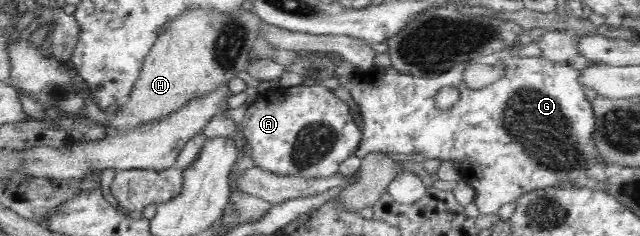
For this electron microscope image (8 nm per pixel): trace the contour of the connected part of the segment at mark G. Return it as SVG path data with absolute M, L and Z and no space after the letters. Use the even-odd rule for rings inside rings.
M504 47L501 51L497 53L490 53L484 56L480 56L476 59L476 63L484 63L486 65L496 65L496 63L502 63L506 65L506 76L496 83L492 83L489 87L484 87L483 89L471 89L466 85L463 79L463 74L465 69L470 64L468 62L458 63L457 65L450 66L450 69L444 70L442 73L436 75L436 77L416 77L414 75L401 73L394 66L390 66L387 69L372 68L369 71L362 71L362 69L357 69L354 74L352 81L348 81L347 85L340 83L340 79L328 79L328 81L323 79L310 79L305 78L302 81L302 85L310 86L322 86L331 92L336 91L338 87L348 87L350 94L352 94L353 101L357 103L360 109L361 116L364 120L364 130L363 138L361 141L360 148L355 154L364 160L364 157L369 157L372 153L384 153L384 154L409 154L409 153L419 153L425 158L430 159L452 159L457 163L460 163L460 175L462 178L466 179L468 183L474 187L476 190L476 199L474 199L474 204L478 207L480 215L496 215L498 210L502 205L507 203L512 203L517 197L520 197L523 193L528 193L528 191L540 188L549 187L572 187L578 189L591 189L591 191L602 191L606 192L610 189L610 182L608 182L608 169L609 163L607 163L607 158L603 157L599 147L596 146L596 140L594 140L594 133L596 133L596 114L594 114L594 108L592 107L592 102L586 99L586 90L583 87L582 70L576 69L574 66L568 66L565 63L557 63L556 61L551 61L550 59L545 59L542 56L538 57L520 57L514 47ZM442 87L458 87L461 92L460 102L456 103L450 111L440 111L436 109L433 98L436 97L436 93L442 89Z

